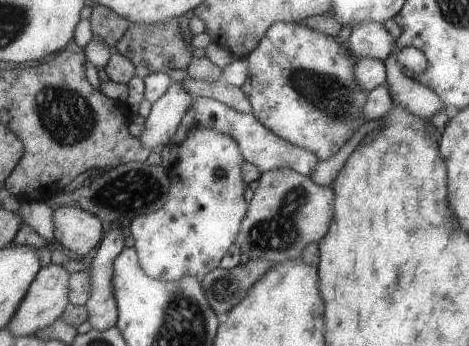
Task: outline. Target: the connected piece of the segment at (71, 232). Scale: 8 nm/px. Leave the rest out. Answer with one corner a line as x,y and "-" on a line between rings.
76,206
60,207
55,210
55,222
55,244
72,256
86,255
102,241
102,221
85,209

